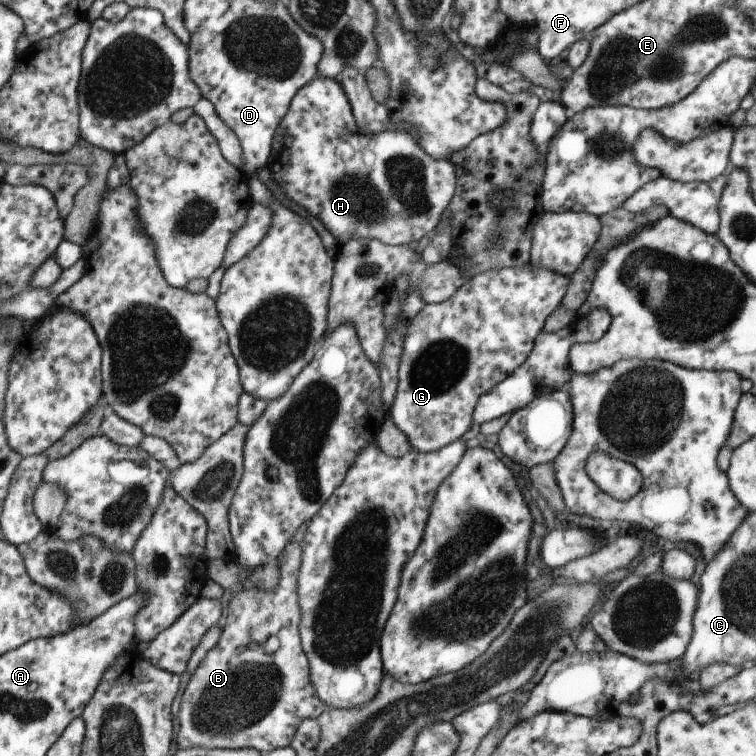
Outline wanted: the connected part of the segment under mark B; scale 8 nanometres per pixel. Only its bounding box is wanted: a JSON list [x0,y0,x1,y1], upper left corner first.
[177,540,328,754]

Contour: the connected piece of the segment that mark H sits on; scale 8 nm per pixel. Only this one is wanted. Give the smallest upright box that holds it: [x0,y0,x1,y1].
[267,74,458,245]

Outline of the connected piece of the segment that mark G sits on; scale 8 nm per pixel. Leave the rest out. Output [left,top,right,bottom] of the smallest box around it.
[388,262,570,453]

